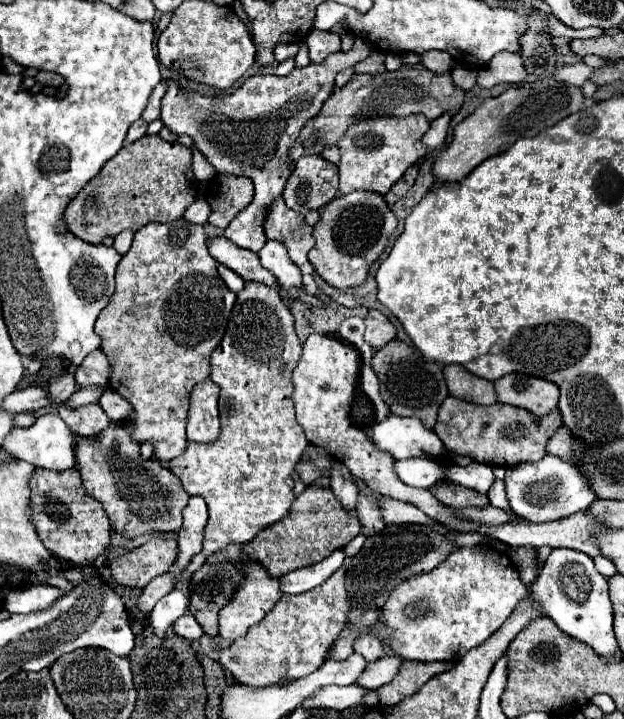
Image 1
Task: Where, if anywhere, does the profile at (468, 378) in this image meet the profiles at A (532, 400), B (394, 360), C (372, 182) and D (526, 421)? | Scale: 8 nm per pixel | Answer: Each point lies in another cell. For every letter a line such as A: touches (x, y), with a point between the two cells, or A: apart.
A: touches (495, 391)
B: touches (445, 381)
C: apart
D: touches (471, 402)

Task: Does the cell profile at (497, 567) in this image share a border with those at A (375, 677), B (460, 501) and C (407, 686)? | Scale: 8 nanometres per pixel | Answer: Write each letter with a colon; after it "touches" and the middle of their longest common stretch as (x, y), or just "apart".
A: touches (398, 655)
B: apart
C: touches (429, 661)

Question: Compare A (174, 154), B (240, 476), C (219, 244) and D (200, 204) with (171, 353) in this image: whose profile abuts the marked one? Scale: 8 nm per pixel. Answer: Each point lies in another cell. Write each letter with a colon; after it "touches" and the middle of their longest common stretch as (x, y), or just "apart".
A: touches (158, 222)
B: touches (222, 337)
C: touches (210, 253)
D: touches (191, 222)

